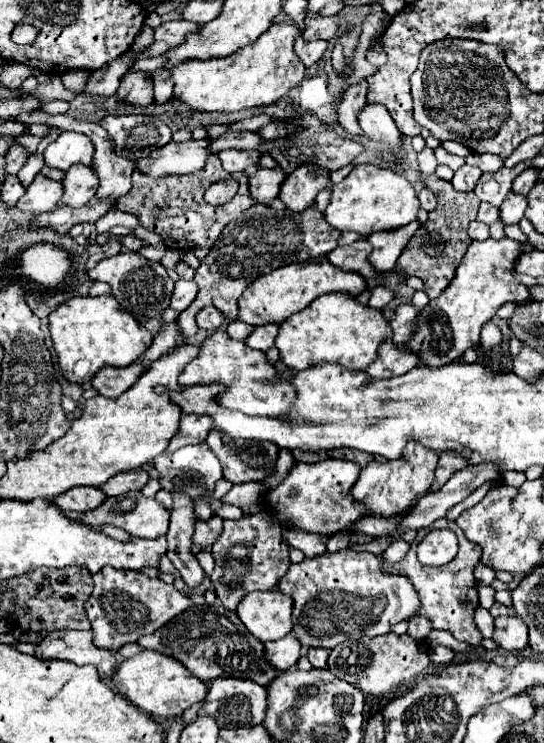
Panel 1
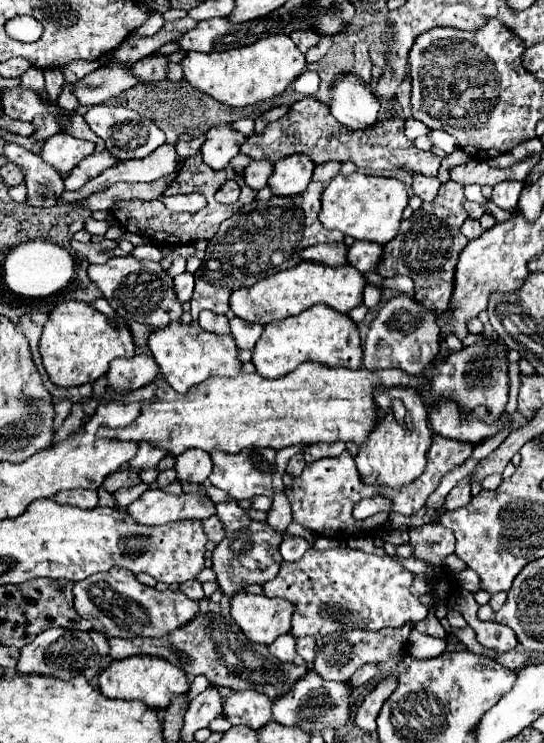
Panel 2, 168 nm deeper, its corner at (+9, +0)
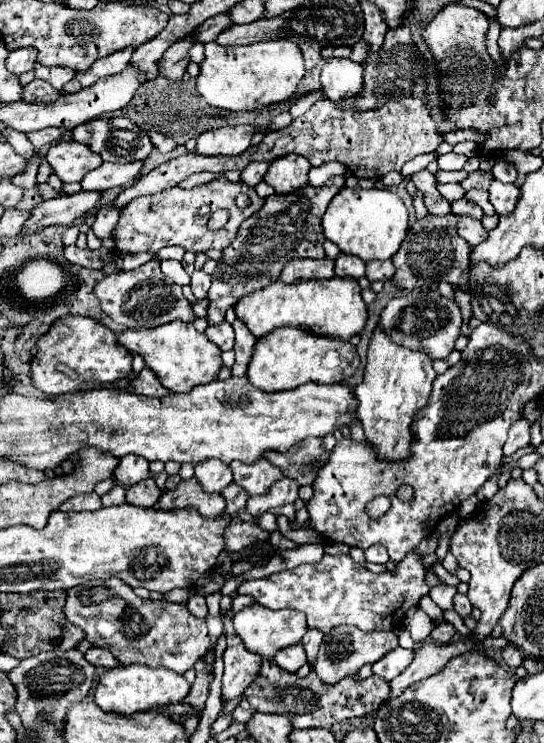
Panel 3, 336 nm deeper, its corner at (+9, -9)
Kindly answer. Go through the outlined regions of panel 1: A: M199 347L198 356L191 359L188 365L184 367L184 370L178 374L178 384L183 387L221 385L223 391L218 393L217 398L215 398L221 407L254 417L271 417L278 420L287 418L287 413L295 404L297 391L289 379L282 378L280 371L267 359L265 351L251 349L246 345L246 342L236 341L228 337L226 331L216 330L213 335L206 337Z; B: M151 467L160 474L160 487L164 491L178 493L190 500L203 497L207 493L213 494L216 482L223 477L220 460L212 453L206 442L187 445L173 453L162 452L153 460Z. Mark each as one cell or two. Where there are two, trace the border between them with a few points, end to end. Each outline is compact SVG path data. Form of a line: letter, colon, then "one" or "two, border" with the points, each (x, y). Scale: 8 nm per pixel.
A: one
B: one

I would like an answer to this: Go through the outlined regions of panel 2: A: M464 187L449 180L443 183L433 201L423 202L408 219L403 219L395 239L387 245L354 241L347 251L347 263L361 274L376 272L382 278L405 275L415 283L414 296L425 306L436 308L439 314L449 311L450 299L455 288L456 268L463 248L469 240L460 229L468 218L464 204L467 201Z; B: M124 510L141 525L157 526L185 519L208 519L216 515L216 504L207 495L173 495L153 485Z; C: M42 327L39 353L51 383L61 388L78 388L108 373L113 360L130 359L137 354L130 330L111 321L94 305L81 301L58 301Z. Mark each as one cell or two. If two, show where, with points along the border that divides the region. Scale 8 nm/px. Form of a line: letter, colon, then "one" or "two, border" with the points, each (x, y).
A: two, border (383, 246), (380, 260), (374, 267), (375, 271)
B: one
C: one

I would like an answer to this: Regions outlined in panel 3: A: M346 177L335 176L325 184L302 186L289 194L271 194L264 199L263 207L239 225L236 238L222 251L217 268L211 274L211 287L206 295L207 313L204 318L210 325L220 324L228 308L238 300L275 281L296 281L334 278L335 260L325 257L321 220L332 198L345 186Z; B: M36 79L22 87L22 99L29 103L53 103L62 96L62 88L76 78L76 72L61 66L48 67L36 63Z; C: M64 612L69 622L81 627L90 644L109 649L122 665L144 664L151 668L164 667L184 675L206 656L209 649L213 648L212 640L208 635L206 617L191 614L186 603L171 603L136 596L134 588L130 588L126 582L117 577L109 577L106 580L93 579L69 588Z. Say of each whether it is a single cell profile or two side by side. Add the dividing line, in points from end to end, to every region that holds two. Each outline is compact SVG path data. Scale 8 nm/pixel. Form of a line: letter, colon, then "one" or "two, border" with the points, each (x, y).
A: two, border (325, 258), (297, 257), (280, 271), (279, 280)
B: two, border (36, 79), (39, 78), (49, 82), (61, 91)
C: one

